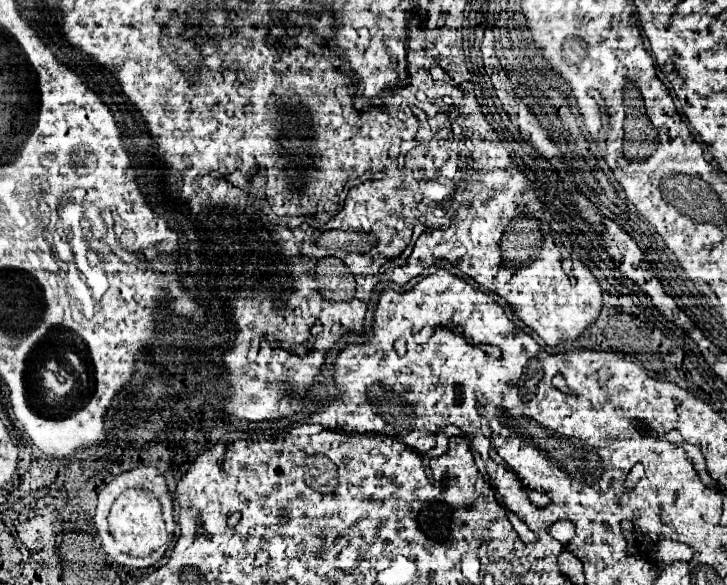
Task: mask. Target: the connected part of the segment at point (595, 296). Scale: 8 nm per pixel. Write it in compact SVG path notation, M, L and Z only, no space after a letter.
M544 244L540 256L532 256L532 264L496 276L496 280L492 280L492 292L502 296L514 308L514 316L532 328L548 346L558 346L566 340L580 338L602 310L602 290L598 280L590 274L586 264L574 260L574 278L568 278L560 264L560 244Z

